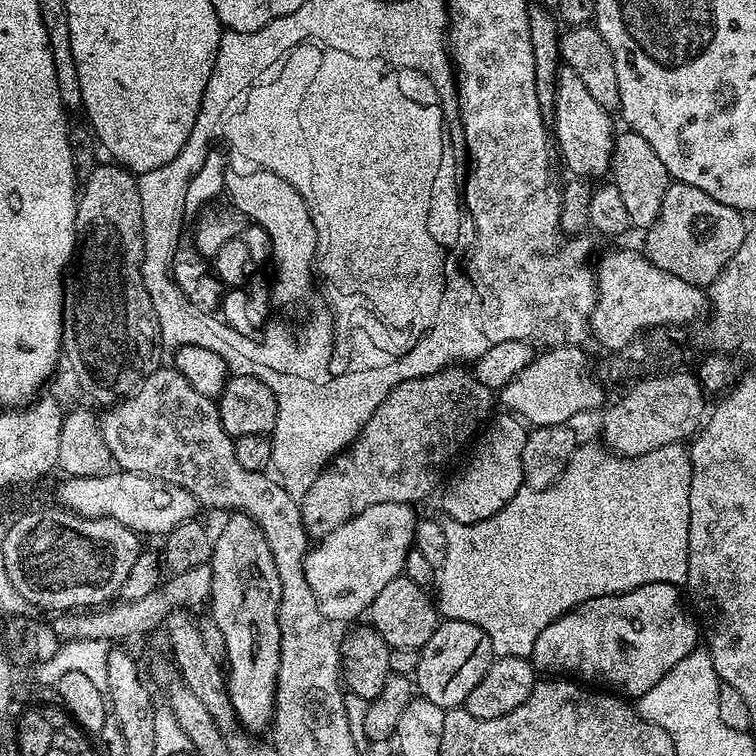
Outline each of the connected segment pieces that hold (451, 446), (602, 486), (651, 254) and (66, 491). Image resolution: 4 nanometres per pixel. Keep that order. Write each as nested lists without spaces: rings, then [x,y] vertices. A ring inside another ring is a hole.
[[[449,366],[398,385],[356,440],[323,469],[299,501],[309,537],[329,536],[362,510],[382,502],[419,505],[419,500],[441,487],[444,467],[456,451],[493,415],[492,400],[494,404],[493,389],[482,386],[475,373],[464,366]]]
[[[581,443],[574,450],[574,454],[570,458],[570,462],[566,466],[566,470],[551,484],[546,490],[530,490],[523,487],[518,494],[514,494],[514,498],[510,498],[510,502],[506,502],[506,506],[502,506],[502,510],[498,510],[498,514],[494,514],[490,518],[486,518],[482,522],[474,522],[473,524],[463,524],[457,520],[445,519],[443,521],[446,530],[446,562],[443,568],[438,572],[438,588],[440,584],[440,600],[438,596],[438,611],[444,620],[461,620],[462,622],[470,622],[474,626],[478,626],[486,634],[486,638],[490,638],[490,646],[493,653],[497,657],[501,656],[523,656],[531,657],[534,650],[534,642],[538,642],[538,634],[542,634],[542,630],[546,630],[546,626],[550,626],[550,622],[554,622],[558,618],[562,618],[562,614],[566,614],[571,608],[576,608],[580,604],[586,603],[587,600],[593,600],[599,596],[616,596],[619,592],[629,592],[638,586],[646,586],[654,582],[666,582],[677,586],[685,583],[688,575],[688,535],[690,534],[690,478],[692,477],[692,454],[691,451],[683,443],[667,444],[661,448],[650,450],[641,456],[617,456],[615,452],[608,451],[607,448],[596,444]]]
[[[672,182],[666,198],[662,198],[658,218],[646,230],[648,237],[642,251],[649,262],[666,270],[666,274],[674,274],[674,278],[682,278],[682,282],[707,286],[722,274],[730,258],[734,258],[738,246],[742,246],[745,231],[746,220],[741,213],[722,206],[722,202],[714,202],[714,198],[698,190],[698,186]]]
[[[109,471],[102,476],[78,478],[70,476],[61,479],[56,488],[56,500],[65,512],[73,512],[87,520],[113,520],[122,522],[131,532],[141,537],[157,536],[163,538],[178,526],[197,519],[198,505],[190,490],[150,478],[146,474],[133,472]]]

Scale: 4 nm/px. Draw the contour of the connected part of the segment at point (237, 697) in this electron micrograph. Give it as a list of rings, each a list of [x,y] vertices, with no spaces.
[[[233,512],[227,518],[212,545],[210,615],[225,638],[226,687],[236,719],[249,733],[257,734],[271,725],[276,709],[278,602],[282,586],[274,567],[274,554],[270,554],[260,527],[245,512]]]

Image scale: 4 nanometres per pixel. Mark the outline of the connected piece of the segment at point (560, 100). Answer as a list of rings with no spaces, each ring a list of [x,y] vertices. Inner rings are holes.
[[[567,66],[561,67],[556,78],[556,109],[550,121],[558,156],[564,159],[573,177],[607,177],[612,166],[612,120],[609,109],[598,106],[586,91],[582,78]],[[560,146],[560,148],[559,148]]]

